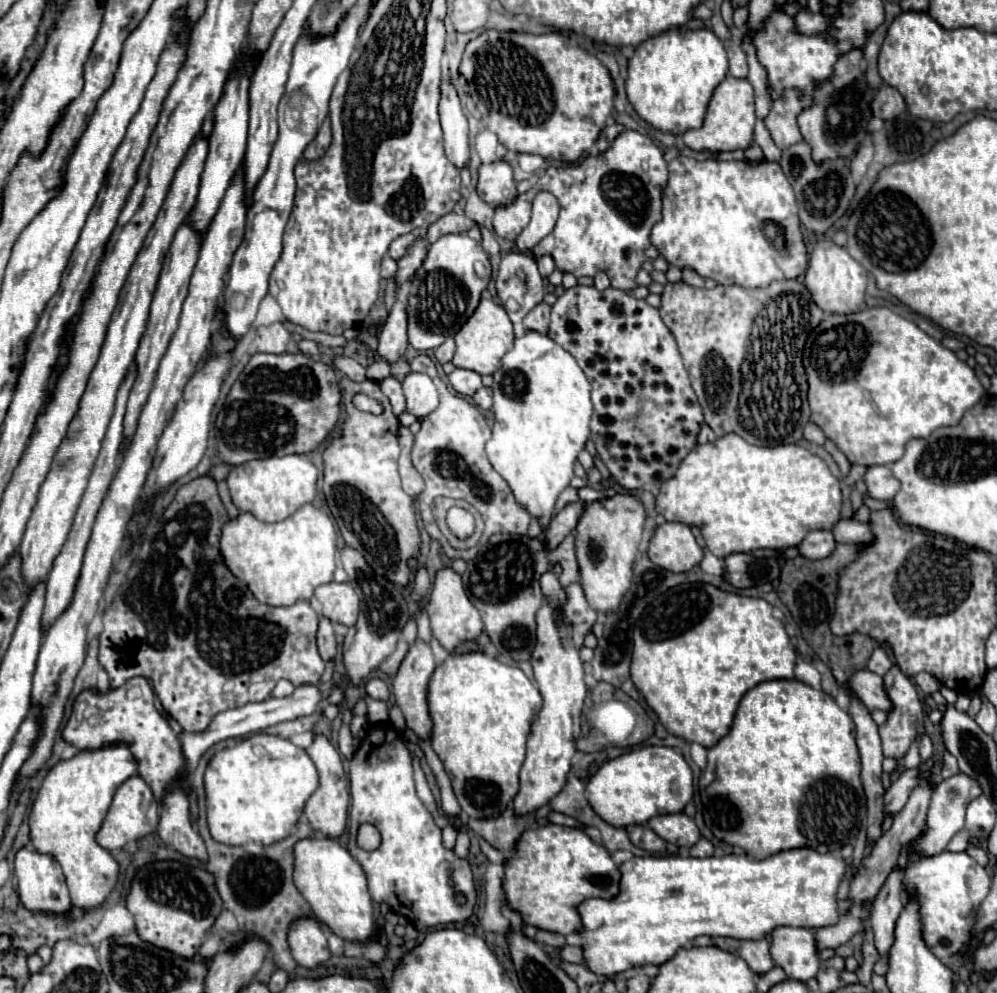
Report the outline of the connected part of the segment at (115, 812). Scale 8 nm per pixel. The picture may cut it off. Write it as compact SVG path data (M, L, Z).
M133 776L127 782L123 782L119 786L119 790L115 792L115 798L109 806L109 812L101 824L101 830L97 832L97 844L105 850L119 850L123 848L127 842L135 842L147 834L151 834L155 830L159 822L159 804L155 802L155 796L151 792L151 788L143 782L143 778Z

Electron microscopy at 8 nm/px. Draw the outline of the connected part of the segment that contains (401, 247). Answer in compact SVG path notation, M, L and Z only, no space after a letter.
M409 232L409 234L403 234L403 236L399 236L397 240L393 240L391 246L389 246L389 256L391 256L393 260L401 260L403 254L407 252L407 248L413 244L415 238L417 238L417 232Z

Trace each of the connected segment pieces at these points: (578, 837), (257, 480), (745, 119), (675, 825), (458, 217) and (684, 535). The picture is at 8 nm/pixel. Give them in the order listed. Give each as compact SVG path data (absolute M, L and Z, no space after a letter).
M547 824L525 830L517 838L513 854L505 862L503 892L507 906L519 912L525 924L557 934L571 934L581 928L577 904L595 896L617 896L619 878L619 868L609 852L591 842L583 830Z
M305 454L271 456L265 460L249 460L233 466L227 476L233 504L241 512L253 514L261 522L279 522L295 514L301 506L311 504L317 494L317 468Z
M727 76L715 88L715 92L711 96L703 126L697 128L697 130L683 132L681 140L685 142L685 146L689 146L693 150L709 150L713 154L719 154L719 152L725 152L725 150L747 148L751 144L751 140L753 140L753 124L755 124L755 94L753 94L753 86L747 80Z
M683 812L667 814L667 816L655 816L647 822L647 826L653 832L657 832L665 842L671 842L675 846L691 848L701 838L695 822L689 816L685 816Z
M449 212L445 216L441 216L435 224L429 226L427 230L427 240L433 244L437 242L437 238L445 236L445 234L459 234L459 232L467 232L469 228L473 228L475 222L469 220L465 214L457 214L457 212Z
M665 522L655 528L649 542L649 560L669 572L687 572L703 558L689 526L679 522Z

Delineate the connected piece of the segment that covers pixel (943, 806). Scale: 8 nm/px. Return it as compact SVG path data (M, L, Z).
M957 774L951 776L947 780L941 780L931 796L931 804L929 804L929 812L927 812L927 830L923 830L919 834L919 838L913 842L913 852L921 854L921 856L935 856L941 854L949 840L963 828L965 824L965 810L969 806L971 800L975 800L981 794L981 786L977 780L965 776L965 774Z

